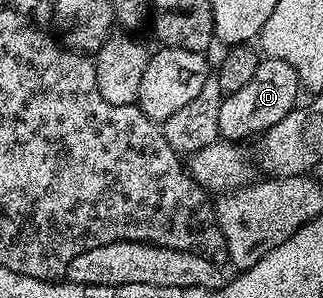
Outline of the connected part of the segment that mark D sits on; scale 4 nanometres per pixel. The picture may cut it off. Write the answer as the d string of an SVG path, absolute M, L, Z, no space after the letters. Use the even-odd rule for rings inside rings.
M262 58L255 69L255 77L251 77L251 81L247 81L247 85L243 85L243 89L235 89L235 93L222 98L219 105L220 138L225 141L246 141L245 139L251 135L260 136L267 129L271 129L271 125L279 125L279 121L283 121L283 117L287 117L287 113L291 113L293 108L298 106L297 94L302 94L302 91L303 81L297 76L295 69L291 65L287 65L287 61Z

